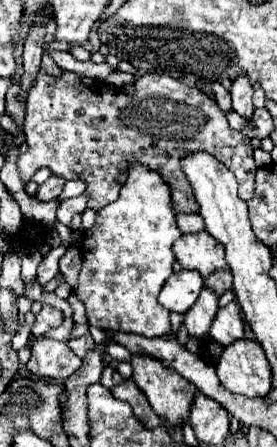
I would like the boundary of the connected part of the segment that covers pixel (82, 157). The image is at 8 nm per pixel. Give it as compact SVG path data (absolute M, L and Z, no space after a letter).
M39 71L31 95L27 97L23 123L29 145L27 153L19 157L19 173L23 181L29 183L41 167L49 167L55 175L65 179L83 179L89 185L89 207L97 211L119 197L119 189L127 179L127 165L139 161L169 181L175 209L179 209L179 213L197 213L199 205L181 171L179 159L187 153L207 151L235 173L239 181L239 197L245 201L253 197L257 165L251 139L229 127L225 113L211 95L159 73L139 77L135 87L133 95L125 95L107 83L69 71L61 77Z

